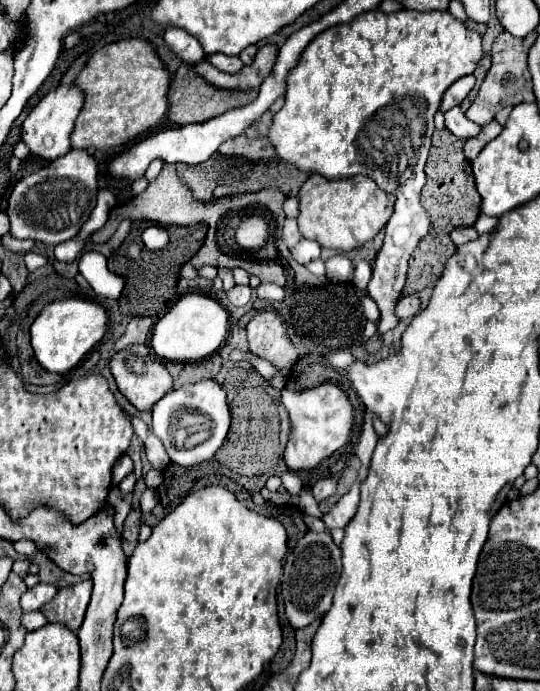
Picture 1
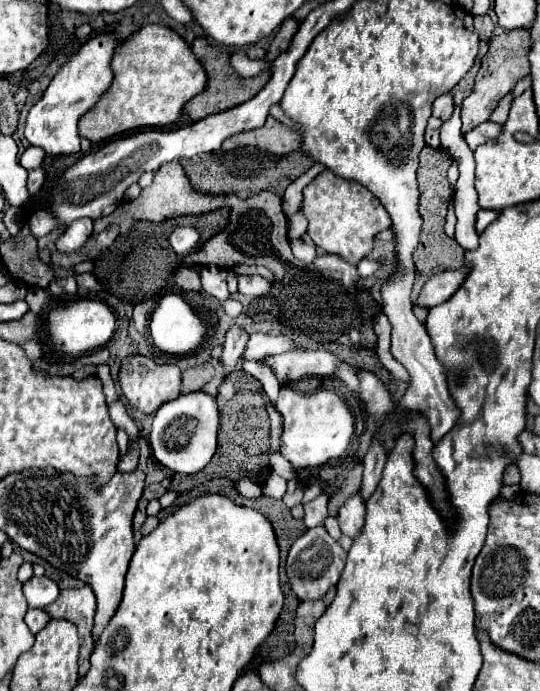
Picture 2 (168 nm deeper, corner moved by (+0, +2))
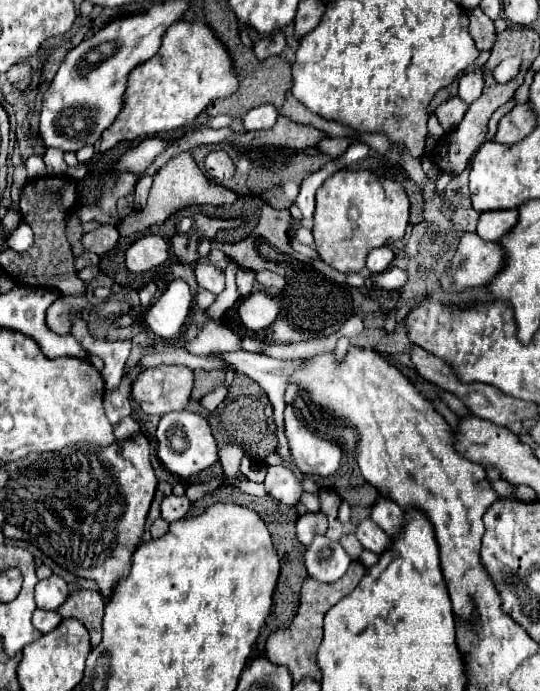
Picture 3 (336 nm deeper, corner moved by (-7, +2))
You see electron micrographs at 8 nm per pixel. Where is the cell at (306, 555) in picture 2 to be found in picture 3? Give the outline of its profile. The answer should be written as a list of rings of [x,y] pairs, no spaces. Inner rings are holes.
[[[317,535],[305,551],[307,573],[319,583],[333,583],[341,579],[349,563],[351,557],[345,553],[345,549],[325,535]]]

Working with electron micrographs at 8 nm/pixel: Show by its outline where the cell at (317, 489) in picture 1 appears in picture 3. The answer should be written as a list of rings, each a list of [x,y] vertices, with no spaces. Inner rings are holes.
[[[305,513],[305,515],[301,515],[297,519],[295,531],[297,531],[299,543],[309,547],[309,543],[313,541],[315,535],[325,535],[325,531],[327,531],[327,517],[325,517],[325,513]]]

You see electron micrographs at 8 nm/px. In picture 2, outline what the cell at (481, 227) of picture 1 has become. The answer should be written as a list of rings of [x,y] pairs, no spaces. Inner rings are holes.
[[[482,209],[480,211],[480,215],[476,217],[476,227],[478,227],[478,233],[482,233],[494,219],[498,217],[498,211],[486,211],[486,209]]]

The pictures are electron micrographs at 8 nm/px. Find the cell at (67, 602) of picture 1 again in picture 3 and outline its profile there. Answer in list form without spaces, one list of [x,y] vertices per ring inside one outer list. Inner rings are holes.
[[[75,591],[67,597],[67,601],[57,609],[61,617],[75,617],[79,619],[89,635],[91,645],[97,647],[101,641],[101,621],[103,621],[103,609],[105,609],[105,597],[99,591]]]

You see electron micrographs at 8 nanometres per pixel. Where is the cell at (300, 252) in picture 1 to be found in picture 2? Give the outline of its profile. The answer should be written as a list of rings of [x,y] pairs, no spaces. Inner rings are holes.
[[[298,211],[298,213],[288,217],[288,237],[290,239],[302,239],[306,229],[308,229],[308,221],[302,215],[302,211]]]

